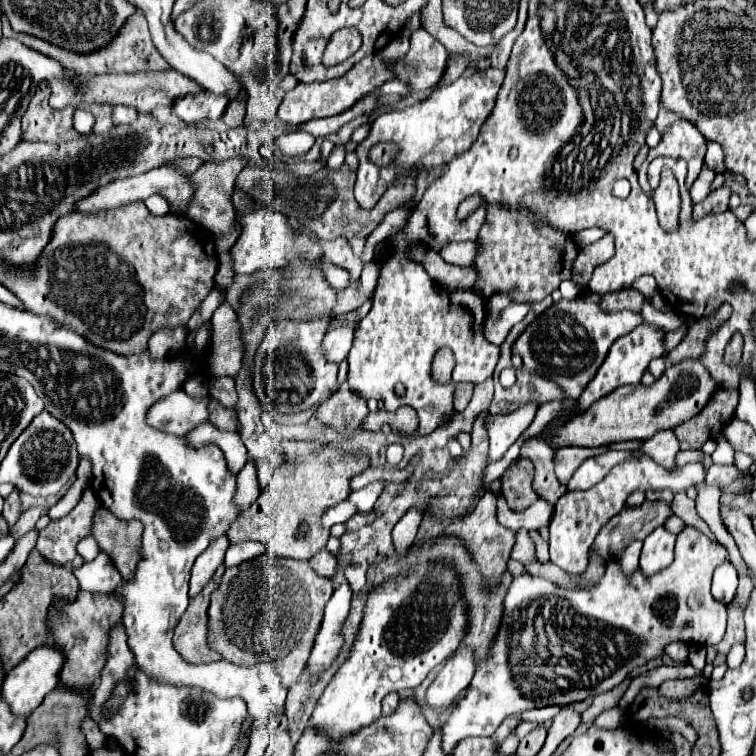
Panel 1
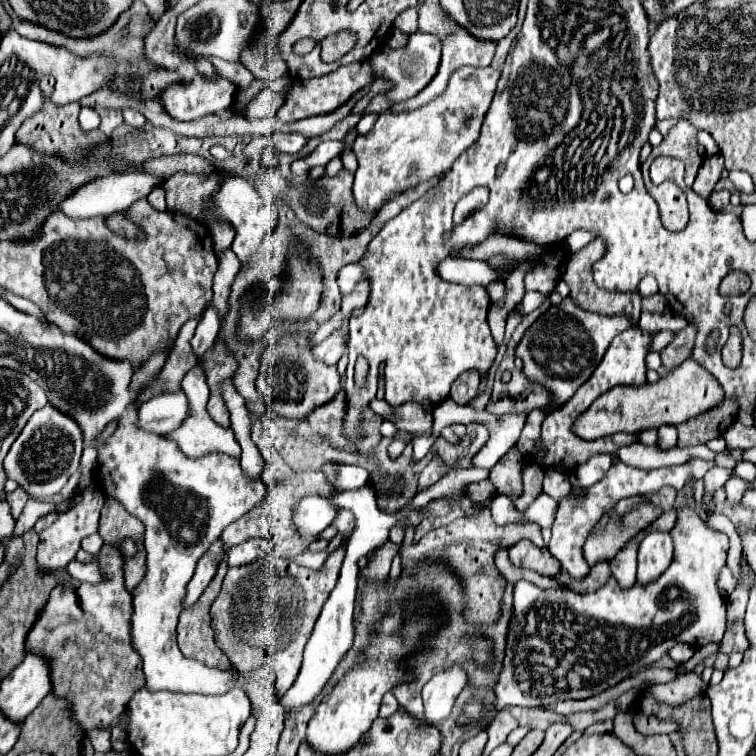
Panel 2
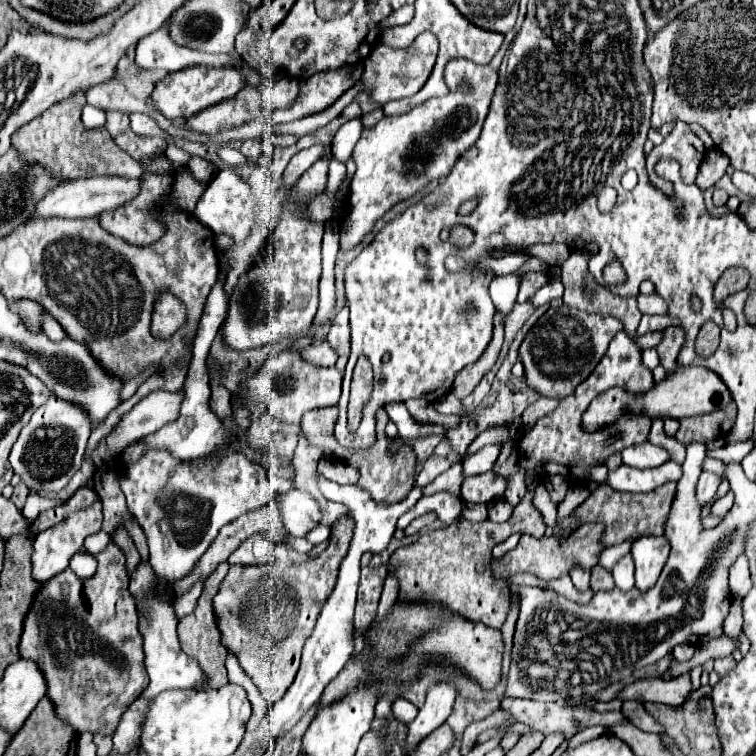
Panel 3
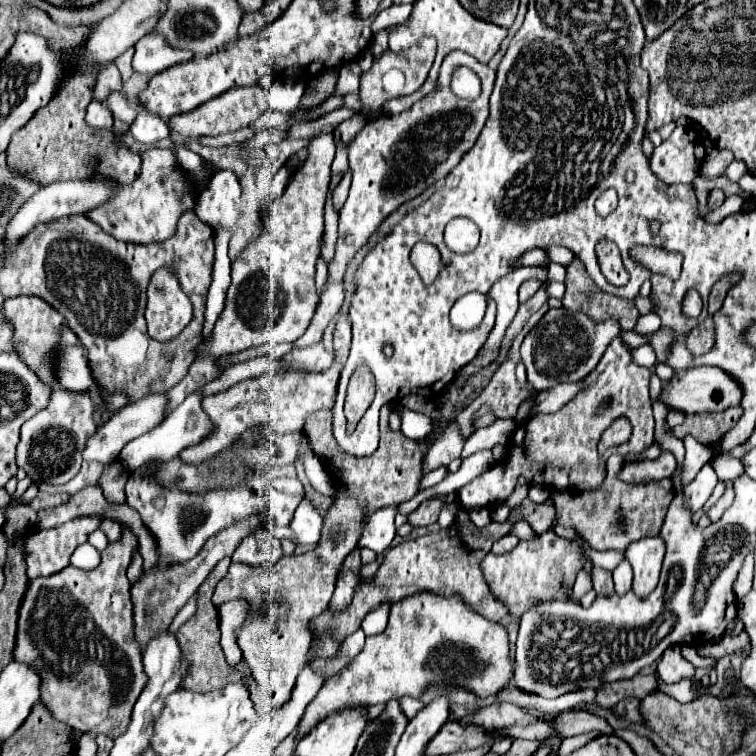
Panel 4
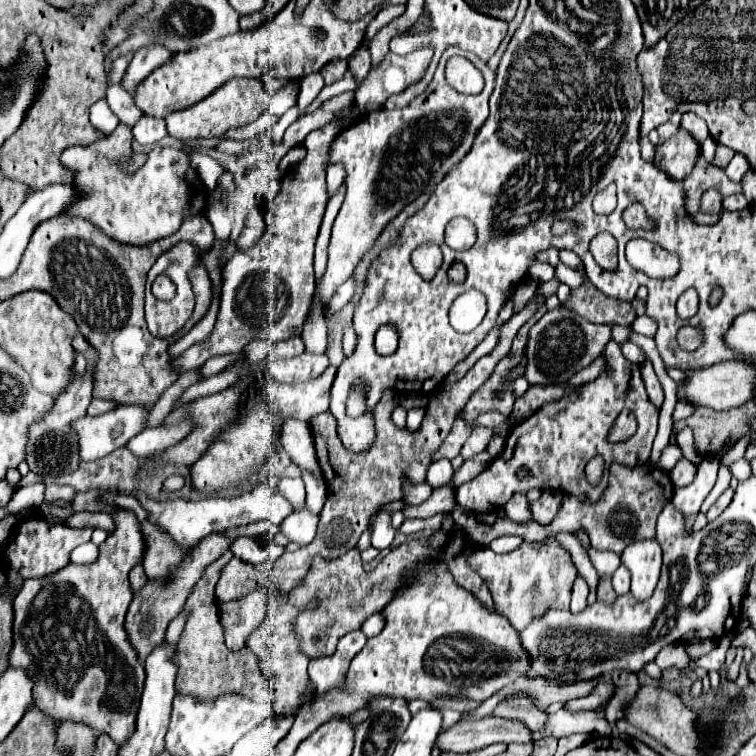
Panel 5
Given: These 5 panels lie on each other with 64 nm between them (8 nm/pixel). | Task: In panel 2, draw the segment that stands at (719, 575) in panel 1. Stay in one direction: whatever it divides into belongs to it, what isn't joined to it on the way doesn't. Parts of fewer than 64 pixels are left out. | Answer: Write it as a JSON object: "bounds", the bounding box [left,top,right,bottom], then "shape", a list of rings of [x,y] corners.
{"bounds":[718,566,736,598],"shape":[[[724,566],[724,568],[720,570],[718,588],[720,588],[720,594],[726,596],[726,598],[728,598],[728,596],[734,592],[734,588],[736,588],[736,578],[734,578],[734,574],[732,574],[732,570],[730,570],[728,566]]]}

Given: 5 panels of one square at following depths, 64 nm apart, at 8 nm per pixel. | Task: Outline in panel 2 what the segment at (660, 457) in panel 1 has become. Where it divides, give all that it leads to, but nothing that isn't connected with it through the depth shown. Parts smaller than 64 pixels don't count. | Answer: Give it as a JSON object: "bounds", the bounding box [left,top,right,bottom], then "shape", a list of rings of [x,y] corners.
{"bounds":[656,426,676,450],"shape":[[[662,426],[658,430],[658,440],[656,440],[656,446],[662,448],[662,450],[670,450],[670,448],[676,448],[676,428],[674,426]]]}

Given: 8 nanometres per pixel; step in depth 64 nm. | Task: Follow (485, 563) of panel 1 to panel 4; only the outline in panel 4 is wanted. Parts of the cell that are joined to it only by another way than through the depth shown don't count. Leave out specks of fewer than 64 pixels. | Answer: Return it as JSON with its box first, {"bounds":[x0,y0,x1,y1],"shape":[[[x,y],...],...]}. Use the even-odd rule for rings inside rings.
{"bounds":[336,498,554,638],"shape":[[[526,498],[516,510],[512,510],[512,514],[518,516],[516,520],[526,520],[536,534],[544,534],[552,526],[554,506],[550,506],[550,504],[538,506],[538,504],[534,504],[532,500]],[[508,520],[502,524],[490,522],[484,528],[468,528],[462,524],[460,526],[452,524],[446,530],[438,530],[420,536],[416,540],[398,544],[396,548],[386,552],[386,558],[374,582],[358,584],[356,598],[352,600],[352,606],[348,606],[348,614],[340,614],[340,618],[336,618],[336,634],[340,634],[340,638],[346,638],[354,630],[358,630],[364,616],[380,604],[380,598],[384,598],[384,594],[388,594],[392,602],[404,600],[420,592],[432,592],[442,596],[460,594],[460,600],[464,600],[464,604],[468,604],[470,610],[482,614],[492,622],[502,622],[504,618],[508,618],[508,608],[488,588],[488,582],[484,580],[484,574],[480,570],[480,562],[490,552],[492,544],[506,534],[508,534]]]}

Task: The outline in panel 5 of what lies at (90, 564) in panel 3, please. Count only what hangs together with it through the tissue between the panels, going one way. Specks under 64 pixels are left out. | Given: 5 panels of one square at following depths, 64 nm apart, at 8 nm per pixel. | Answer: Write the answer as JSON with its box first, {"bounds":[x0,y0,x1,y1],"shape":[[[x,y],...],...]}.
{"bounds":[70,541,99,564],"shape":[[[91,541],[86,542],[71,553],[70,560],[74,564],[94,564],[98,560],[99,550]]]}

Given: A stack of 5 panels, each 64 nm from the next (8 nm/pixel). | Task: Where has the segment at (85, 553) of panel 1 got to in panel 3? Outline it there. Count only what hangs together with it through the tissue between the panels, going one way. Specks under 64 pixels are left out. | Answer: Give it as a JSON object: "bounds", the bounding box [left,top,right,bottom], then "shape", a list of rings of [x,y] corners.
{"bounds":[84,532,110,554],"shape":[[[96,532],[96,534],[92,534],[92,536],[88,536],[88,538],[84,540],[84,548],[86,548],[90,554],[98,554],[100,550],[104,550],[104,546],[106,546],[108,542],[110,542],[108,534]]]}

